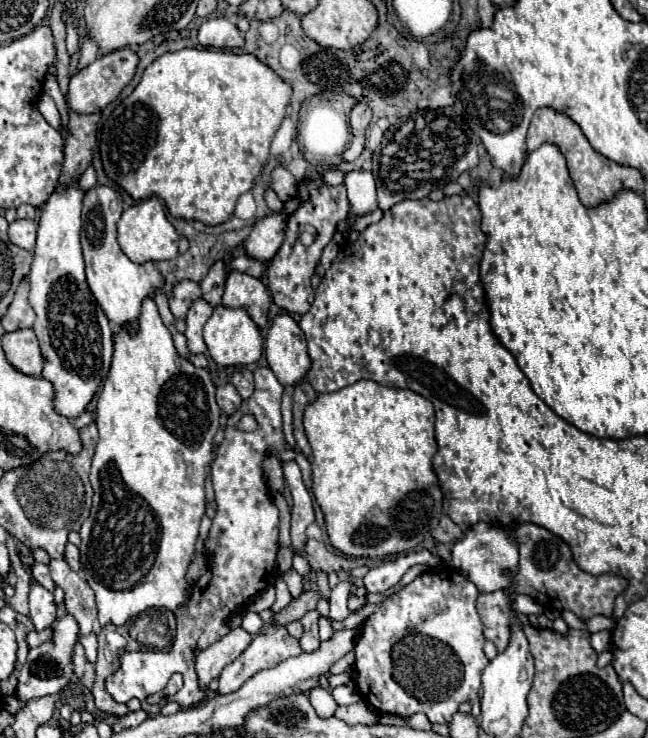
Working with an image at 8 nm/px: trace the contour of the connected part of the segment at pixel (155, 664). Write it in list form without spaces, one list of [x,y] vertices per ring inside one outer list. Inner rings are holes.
[[[268,367],[256,369],[254,381],[254,395],[248,401],[242,401],[242,407],[232,417],[228,417],[224,441],[218,447],[216,459],[212,463],[212,485],[218,509],[212,519],[208,539],[204,541],[210,565],[206,573],[192,585],[188,601],[174,611],[176,637],[170,651],[120,651],[120,665],[112,675],[106,677],[104,683],[106,691],[118,703],[128,703],[136,697],[142,703],[142,711],[152,715],[158,715],[166,701],[176,701],[184,709],[200,705],[206,699],[208,691],[202,689],[198,683],[198,675],[194,669],[196,655],[208,649],[212,643],[220,641],[222,635],[230,631],[228,621],[238,613],[238,609],[242,605],[248,605],[256,595],[262,593],[262,589],[270,587],[276,579],[276,553],[280,547],[278,509],[270,501],[268,485],[260,465],[270,445],[276,451],[286,449],[280,415],[284,385]],[[244,415],[252,415],[256,419],[258,427],[254,431],[242,431],[236,427],[236,423]],[[174,673],[180,673],[184,677],[184,687],[158,705],[148,705],[144,701],[146,695],[164,689],[166,681]]]

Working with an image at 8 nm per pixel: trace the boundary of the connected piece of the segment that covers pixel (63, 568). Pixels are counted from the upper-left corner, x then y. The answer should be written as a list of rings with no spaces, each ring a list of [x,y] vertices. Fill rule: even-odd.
[[[50,559],[50,571],[56,587],[64,589],[66,612],[76,617],[82,631],[92,631],[92,623],[96,619],[96,603],[88,583],[80,579],[64,559]]]

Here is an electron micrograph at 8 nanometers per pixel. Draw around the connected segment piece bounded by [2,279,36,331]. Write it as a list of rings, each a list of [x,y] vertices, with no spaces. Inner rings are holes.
[[[28,279],[20,283],[20,289],[16,291],[16,297],[12,305],[8,307],[8,313],[2,317],[2,327],[6,331],[18,331],[18,329],[28,329],[34,321],[32,307],[28,305]]]

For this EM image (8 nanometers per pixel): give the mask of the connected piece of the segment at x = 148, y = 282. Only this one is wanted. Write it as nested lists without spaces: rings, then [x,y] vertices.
[[[96,185],[84,193],[82,201],[82,251],[86,261],[88,287],[94,293],[98,305],[106,313],[108,321],[116,329],[126,329],[128,333],[138,331],[138,319],[144,299],[154,299],[158,289],[166,287],[166,281],[154,263],[136,265],[132,263],[116,241],[116,223],[122,215],[122,197],[110,187]]]

